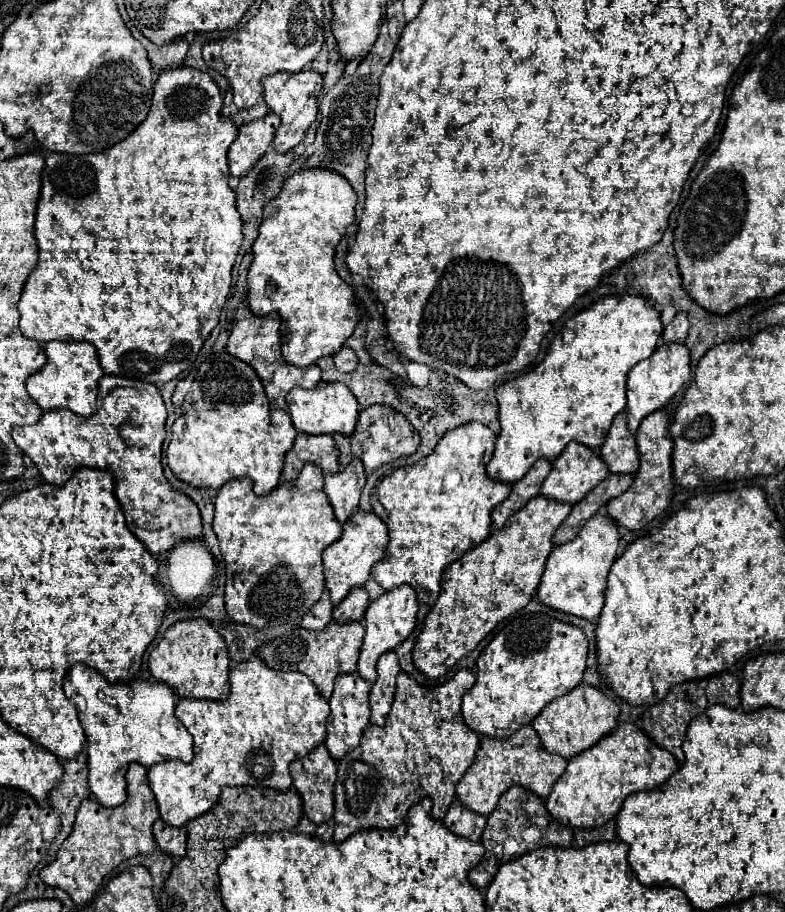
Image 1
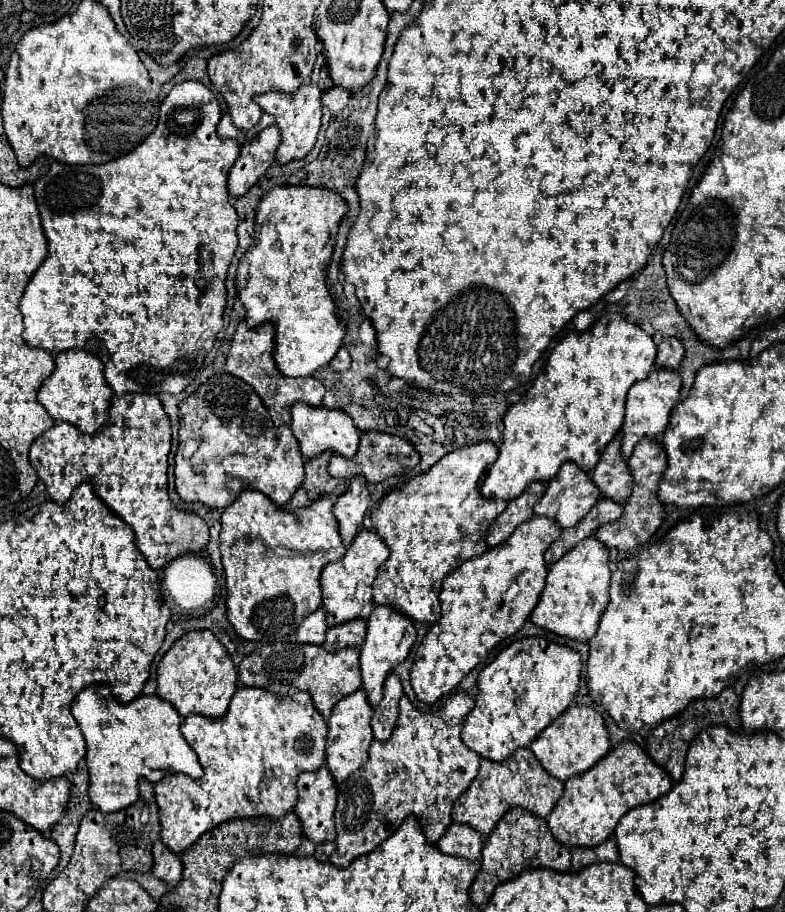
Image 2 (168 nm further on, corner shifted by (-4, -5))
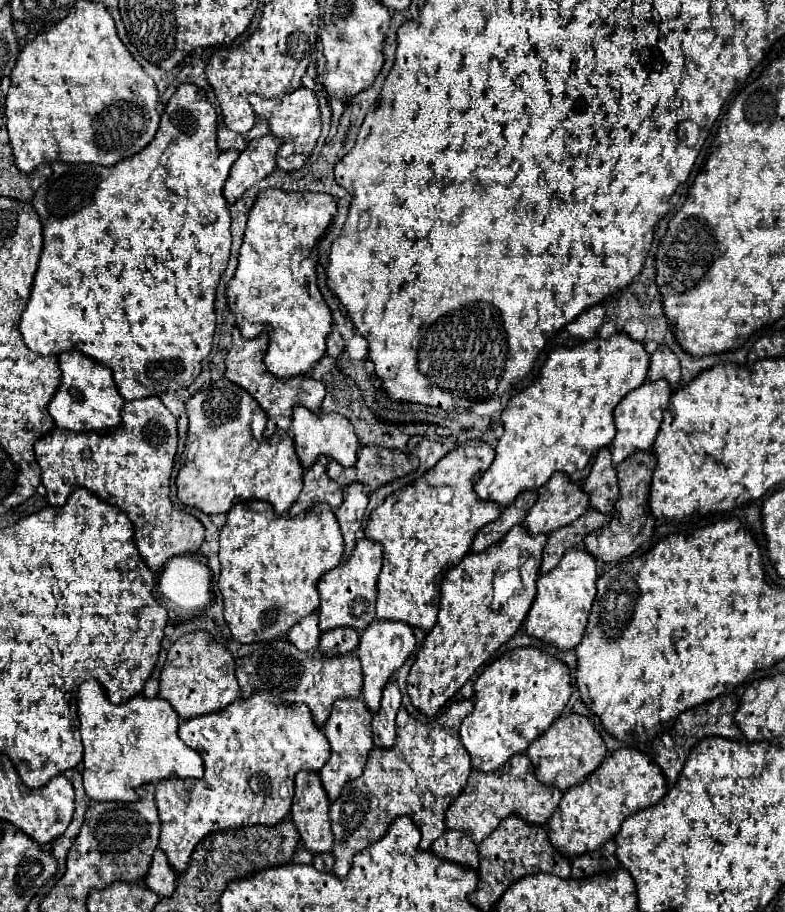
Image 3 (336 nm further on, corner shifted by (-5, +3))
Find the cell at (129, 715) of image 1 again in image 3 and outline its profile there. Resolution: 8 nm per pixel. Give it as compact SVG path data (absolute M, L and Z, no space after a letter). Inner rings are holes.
M86 680L76 692L78 718L80 718L80 736L84 744L84 790L92 800L114 800L114 802L134 802L138 794L134 792L142 784L160 782L164 778L196 778L204 776L204 762L196 750L188 748L178 738L178 714L170 702L162 698L144 698L142 694L126 700L124 704L112 704L106 698L104 688L96 680Z

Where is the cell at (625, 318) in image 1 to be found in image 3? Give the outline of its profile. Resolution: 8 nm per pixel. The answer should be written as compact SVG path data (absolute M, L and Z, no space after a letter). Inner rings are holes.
M616 332L608 340L592 338L586 340L572 350L558 348L554 354L549 354L548 360L540 369L526 390L512 396L502 412L502 426L504 436L498 440L496 458L492 466L482 474L476 482L476 494L480 500L492 500L500 508L510 506L516 496L524 490L538 490L542 488L554 472L564 472L570 482L582 484L584 478L590 474L594 458L600 448L610 446L616 434L614 426L614 408L616 404L634 388L644 384L648 374L650 356L644 352L642 342L630 340L626 334Z

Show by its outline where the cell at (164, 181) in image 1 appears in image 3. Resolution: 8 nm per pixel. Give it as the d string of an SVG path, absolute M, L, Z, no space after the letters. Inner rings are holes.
M178 86L172 94L162 118L156 138L136 156L118 162L112 168L104 168L98 164L52 164L52 176L36 190L32 198L34 212L42 222L44 248L40 254L40 264L34 276L32 294L28 306L22 314L22 340L24 344L40 356L58 356L66 350L78 350L96 362L108 366L114 374L114 382L124 400L138 400L148 396L158 396L162 392L176 392L180 388L188 388L194 378L202 370L202 360L212 350L212 336L216 326L214 314L214 294L220 282L220 276L228 264L230 256L230 212L228 202L222 196L222 186L230 174L232 164L240 154L234 150L220 152L216 146L216 110L206 100L206 94L198 90L198 86Z

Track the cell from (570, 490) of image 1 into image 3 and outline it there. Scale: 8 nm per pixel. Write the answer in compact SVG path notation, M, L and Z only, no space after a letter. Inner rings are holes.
M556 472L548 484L538 490L538 500L530 508L524 528L528 534L550 534L574 522L588 506L582 486L566 480L562 472Z

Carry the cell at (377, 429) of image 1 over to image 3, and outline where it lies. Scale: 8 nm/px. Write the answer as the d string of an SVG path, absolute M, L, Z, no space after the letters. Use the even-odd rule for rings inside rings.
M364 446L358 450L358 462L352 468L342 468L338 462L330 460L328 476L342 488L360 482L368 488L378 490L380 486L402 478L418 468L418 458L402 454L398 450L388 450L380 446Z

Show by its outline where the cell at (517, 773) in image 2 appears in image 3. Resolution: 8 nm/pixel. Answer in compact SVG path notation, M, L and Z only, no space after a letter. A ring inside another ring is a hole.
M516 754L498 772L482 774L478 770L472 770L466 788L446 810L446 828L460 830L474 844L480 844L508 816L520 816L530 824L544 826L554 814L560 798L562 798L560 790L544 786L536 780L528 756Z

